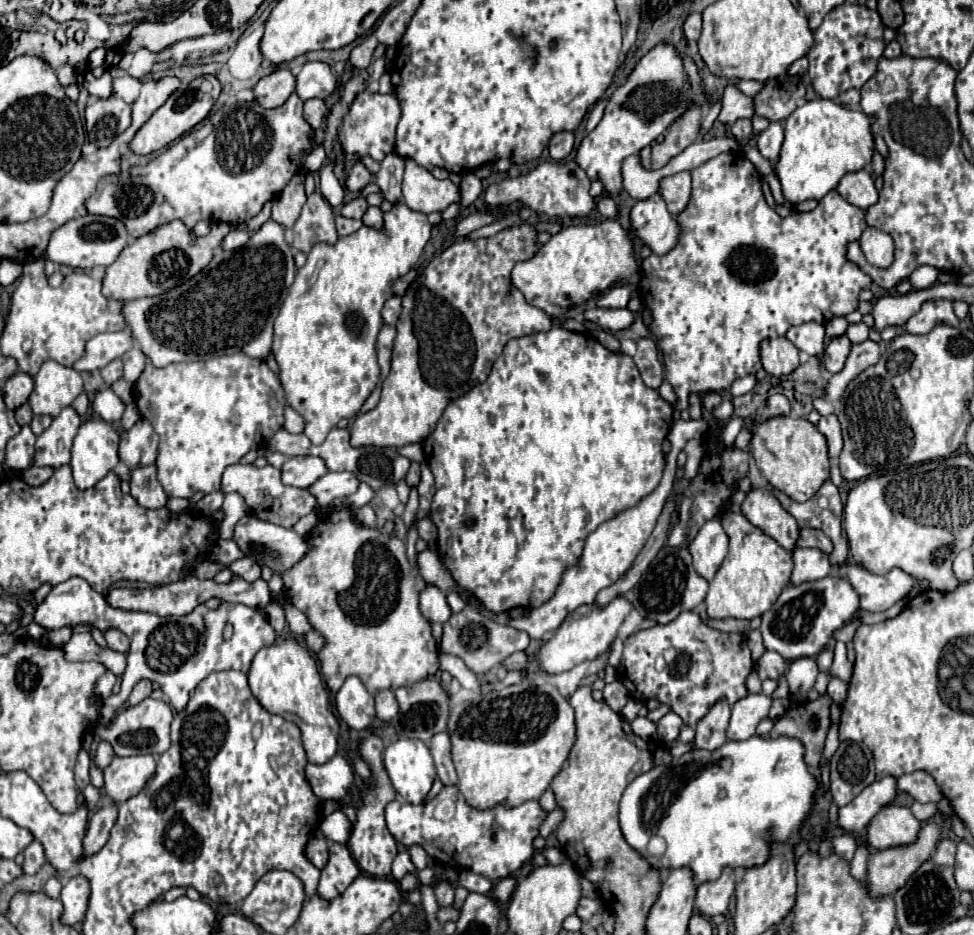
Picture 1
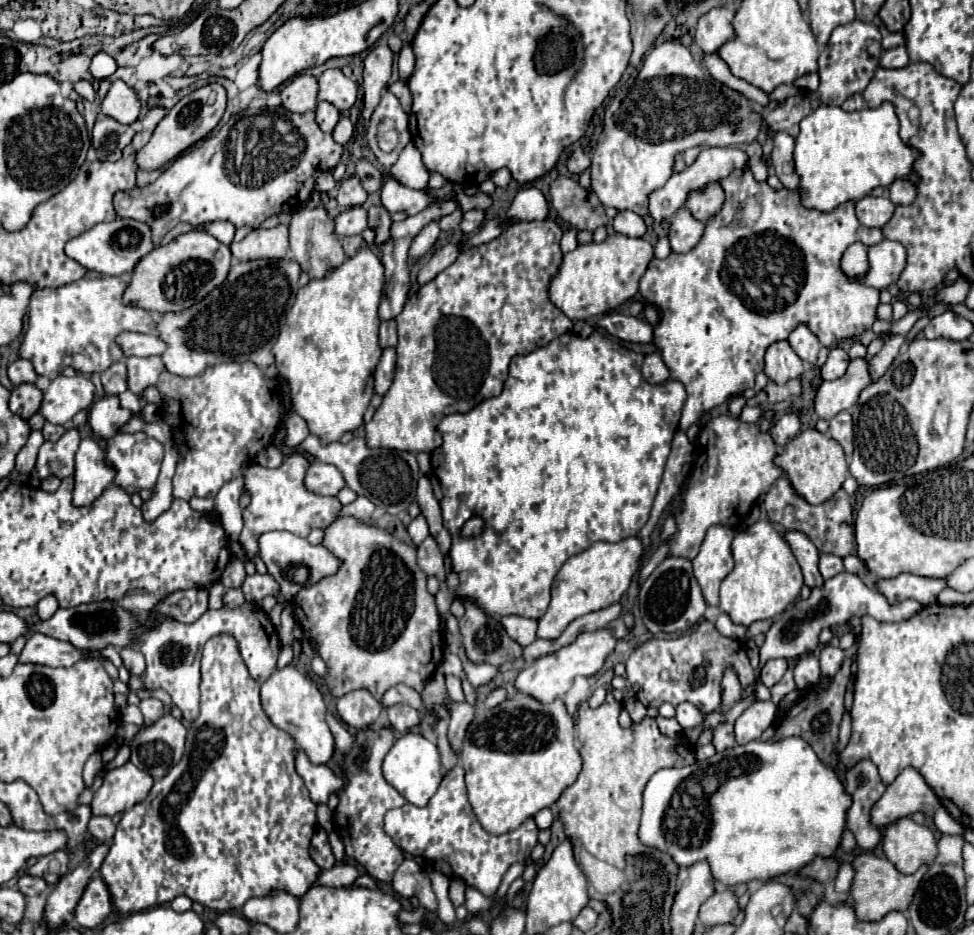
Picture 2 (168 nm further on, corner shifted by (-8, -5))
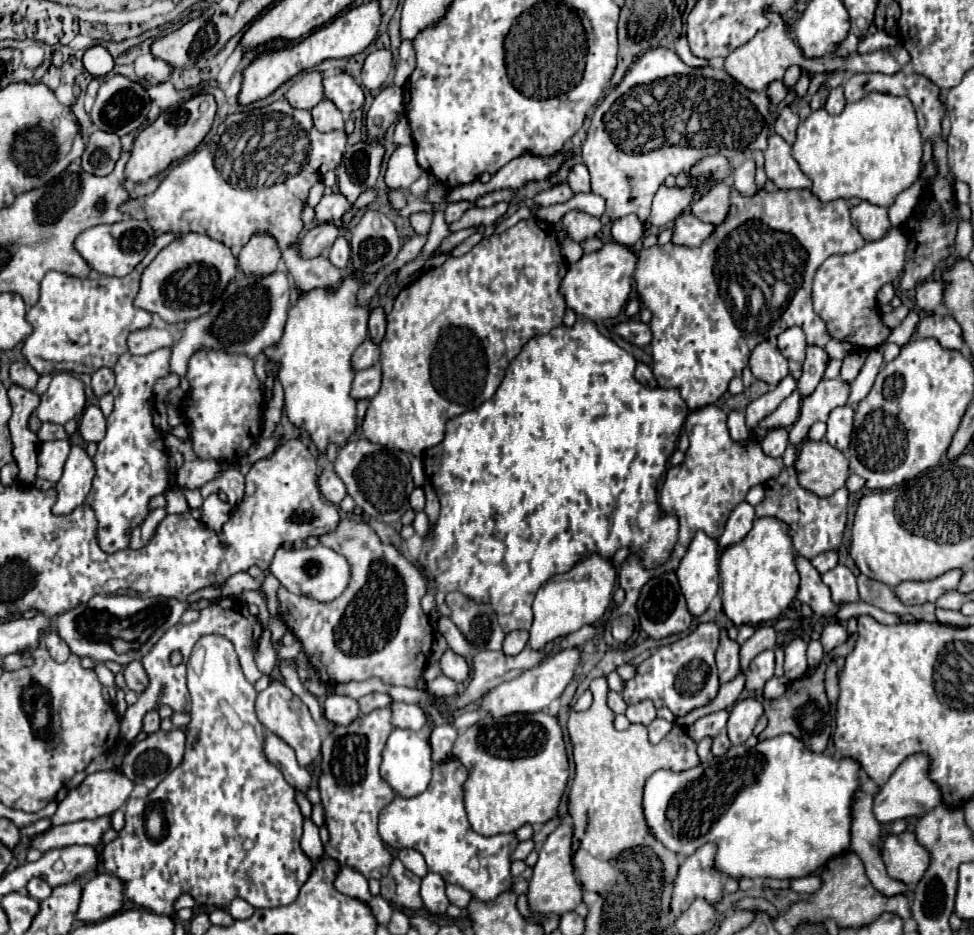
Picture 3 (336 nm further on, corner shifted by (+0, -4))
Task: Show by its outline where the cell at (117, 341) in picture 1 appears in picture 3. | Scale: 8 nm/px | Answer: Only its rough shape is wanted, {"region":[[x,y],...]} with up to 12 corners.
{"region":[[156,328],[128,336],[130,354],[150,354],[170,348],[174,336]]}

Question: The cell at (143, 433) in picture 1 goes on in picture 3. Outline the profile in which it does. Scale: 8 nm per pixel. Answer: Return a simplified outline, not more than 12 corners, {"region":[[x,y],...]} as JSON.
{"region":[[170,350],[126,352],[86,502],[106,552],[128,546],[174,474],[152,424]]}

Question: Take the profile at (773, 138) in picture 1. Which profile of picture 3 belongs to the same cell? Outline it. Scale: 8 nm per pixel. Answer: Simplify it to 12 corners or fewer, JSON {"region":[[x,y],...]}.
{"region":[[768,136],[766,176],[776,188],[810,188],[790,144]]}

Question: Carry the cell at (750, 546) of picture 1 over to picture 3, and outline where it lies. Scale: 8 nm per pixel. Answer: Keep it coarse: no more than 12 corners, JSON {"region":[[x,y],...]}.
{"region":[[754,520],[720,554],[736,624],[780,618],[798,590],[788,526]]}

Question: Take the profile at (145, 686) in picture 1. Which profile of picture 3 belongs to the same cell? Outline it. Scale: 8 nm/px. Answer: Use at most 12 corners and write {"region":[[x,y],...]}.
{"region":[[158,710],[144,716],[142,728],[146,734],[160,728]]}

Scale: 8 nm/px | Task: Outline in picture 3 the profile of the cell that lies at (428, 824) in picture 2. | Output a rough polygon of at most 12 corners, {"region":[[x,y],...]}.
{"region":[[450,758],[428,790],[382,812],[384,844],[478,900],[512,886],[516,834],[468,824],[468,770]]}

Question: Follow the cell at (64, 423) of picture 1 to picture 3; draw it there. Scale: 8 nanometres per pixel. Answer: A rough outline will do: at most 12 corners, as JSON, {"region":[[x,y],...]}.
{"region":[[68,440],[38,446],[38,478],[58,482]]}

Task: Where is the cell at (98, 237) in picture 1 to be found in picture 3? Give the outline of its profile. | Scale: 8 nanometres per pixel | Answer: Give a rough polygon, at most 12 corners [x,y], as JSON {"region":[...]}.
{"region":[[148,222],[84,230],[76,252],[106,276],[126,276],[154,244]]}

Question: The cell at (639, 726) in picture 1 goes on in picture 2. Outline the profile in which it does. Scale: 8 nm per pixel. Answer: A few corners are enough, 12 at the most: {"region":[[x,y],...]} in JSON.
{"region":[[634,697],[626,701],[626,711],[634,723],[646,717],[646,707]]}

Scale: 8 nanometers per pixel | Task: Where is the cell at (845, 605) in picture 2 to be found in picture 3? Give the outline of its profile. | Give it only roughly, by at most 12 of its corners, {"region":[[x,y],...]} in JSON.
{"region":[[842,564],[822,574],[836,604],[858,602],[856,576]]}

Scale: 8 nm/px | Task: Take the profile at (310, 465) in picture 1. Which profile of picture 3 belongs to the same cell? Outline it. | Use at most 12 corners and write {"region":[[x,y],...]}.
{"region":[[334,470],[318,476],[320,494],[334,504],[346,496]]}

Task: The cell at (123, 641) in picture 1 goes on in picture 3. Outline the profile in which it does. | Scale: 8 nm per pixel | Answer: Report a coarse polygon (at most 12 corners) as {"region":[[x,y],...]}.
{"region":[[138,660],[126,664],[126,688],[136,694],[148,686],[148,676]]}

